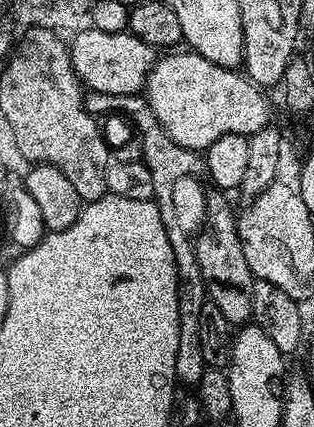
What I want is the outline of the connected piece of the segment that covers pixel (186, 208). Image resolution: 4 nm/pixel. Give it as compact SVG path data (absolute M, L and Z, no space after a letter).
M88 91L85 94L87 112L94 116L101 114L126 114L133 121L135 136L141 142L141 156L151 168L151 180L155 183L153 197L159 212L163 216L163 228L167 228L167 240L171 240L171 248L175 252L177 265L177 299L179 300L179 352L175 352L175 372L178 383L196 387L203 376L206 365L203 351L199 344L199 312L207 300L205 282L201 279L199 260L195 239L205 225L206 187L193 182L193 178L202 177L203 158L191 148L183 148L183 144L175 144L171 136L159 124L159 116L149 107L148 98L141 94L108 94L107 92Z

